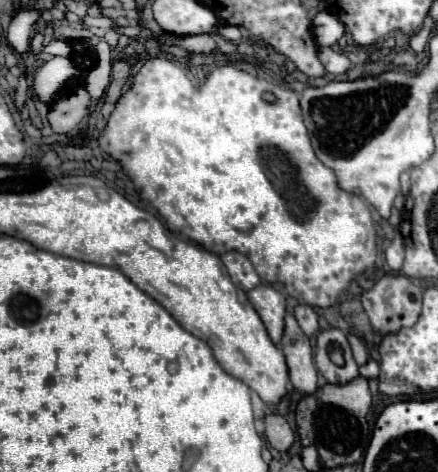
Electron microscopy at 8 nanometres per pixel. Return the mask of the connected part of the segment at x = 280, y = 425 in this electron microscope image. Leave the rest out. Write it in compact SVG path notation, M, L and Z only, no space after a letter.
M266 416L266 440L270 442L272 448L276 448L278 452L286 452L292 448L294 444L294 430L288 426L288 422L282 416Z

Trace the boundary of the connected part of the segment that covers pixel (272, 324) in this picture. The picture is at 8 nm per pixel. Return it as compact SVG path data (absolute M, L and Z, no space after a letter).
M256 286L248 292L248 298L256 312L260 314L272 342L280 342L284 334L284 314L286 314L286 298L274 290L272 286Z

